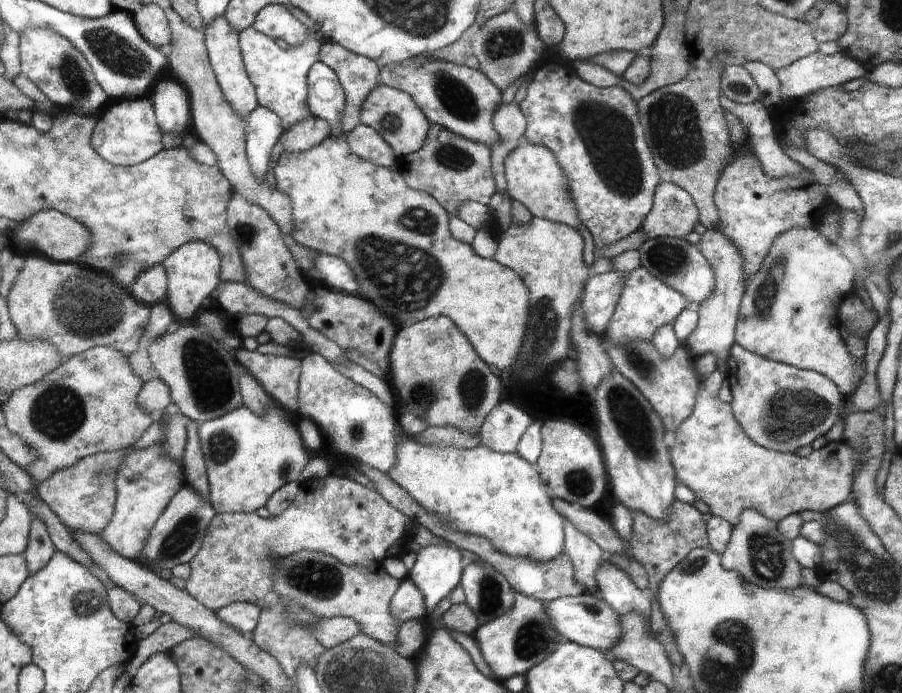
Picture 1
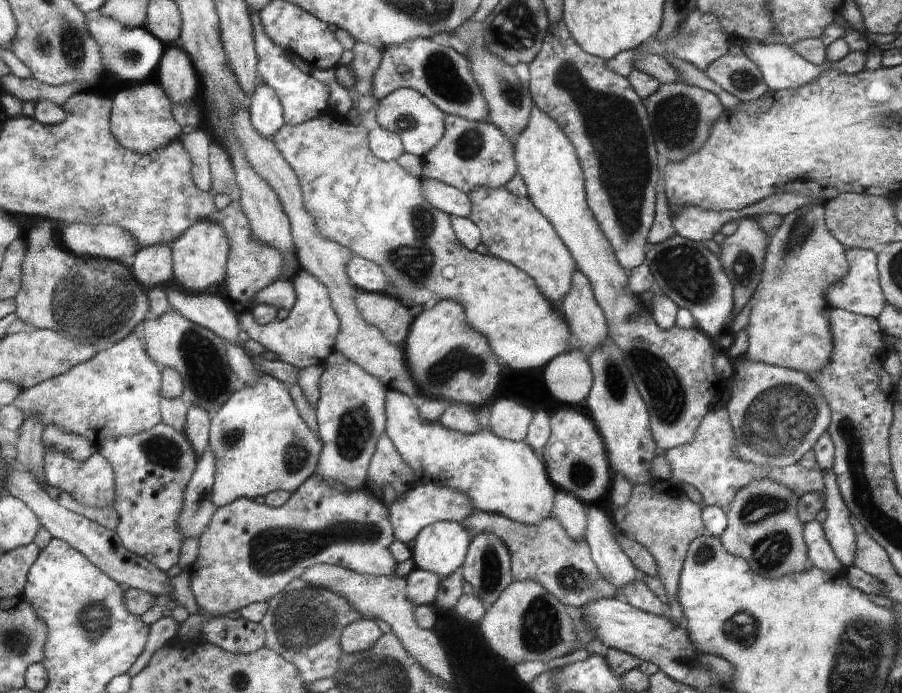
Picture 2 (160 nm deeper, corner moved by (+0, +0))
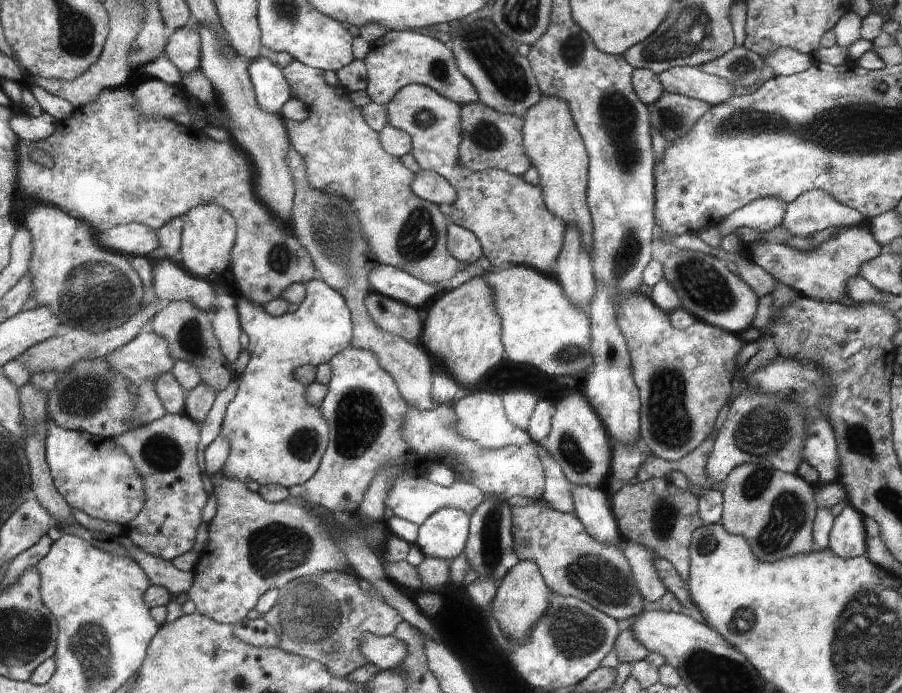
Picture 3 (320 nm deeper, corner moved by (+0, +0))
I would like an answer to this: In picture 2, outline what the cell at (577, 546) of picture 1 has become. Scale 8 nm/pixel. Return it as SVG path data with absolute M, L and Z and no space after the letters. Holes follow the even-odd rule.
M555 489L554 511L560 524L567 530L573 539L584 539L586 526L586 511L584 502L571 492L564 489Z

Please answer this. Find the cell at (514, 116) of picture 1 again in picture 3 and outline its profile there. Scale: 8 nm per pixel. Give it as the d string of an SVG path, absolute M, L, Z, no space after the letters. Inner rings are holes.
M466 18L450 25L447 31L450 38L446 44L454 53L462 73L478 90L480 101L498 112L522 117L541 99L541 90L529 60L518 53L518 46L498 30L493 20Z

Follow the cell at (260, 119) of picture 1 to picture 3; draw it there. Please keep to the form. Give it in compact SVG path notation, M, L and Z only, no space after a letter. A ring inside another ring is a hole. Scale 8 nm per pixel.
M264 56L249 62L257 103L263 111L280 116L282 106L292 98L291 85L284 69Z

